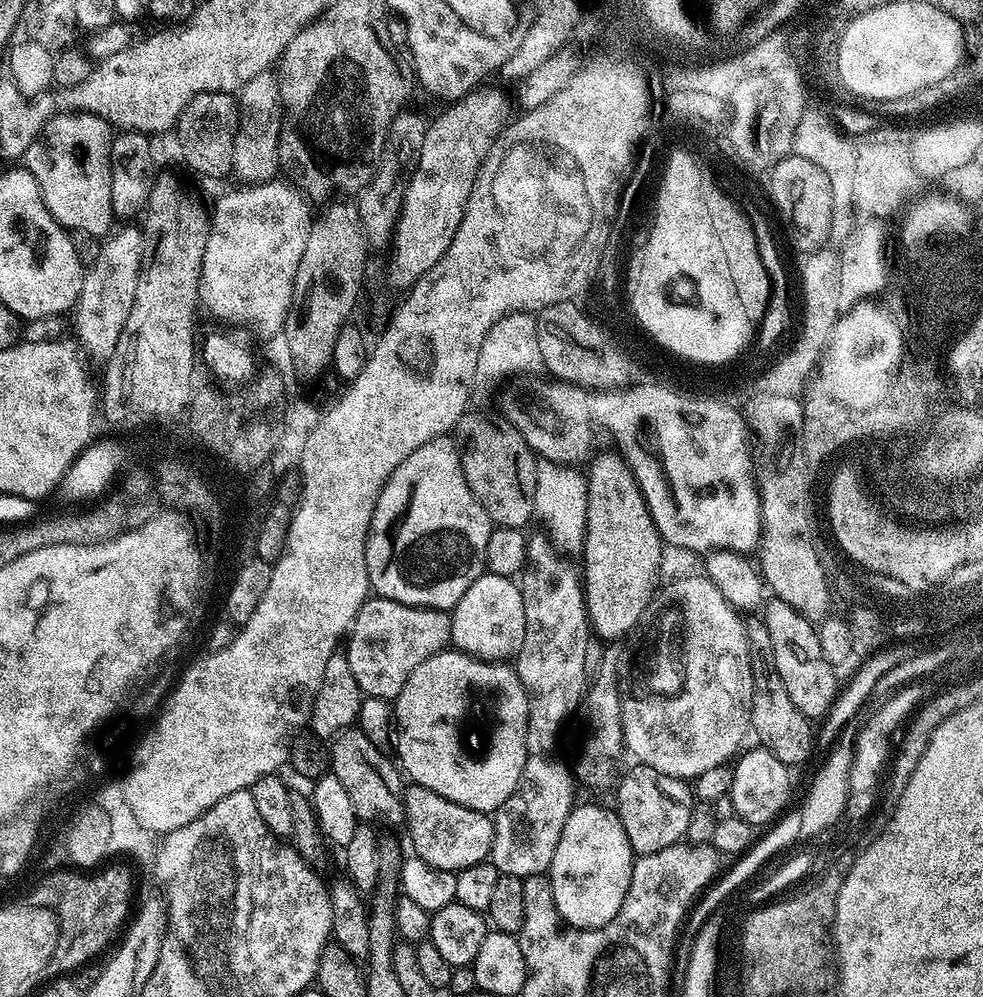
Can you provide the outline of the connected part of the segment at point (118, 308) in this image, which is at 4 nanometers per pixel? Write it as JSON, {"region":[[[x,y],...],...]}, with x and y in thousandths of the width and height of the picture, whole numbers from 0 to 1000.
{"region":[[[141,228],[126,229],[115,232],[105,242],[102,254],[89,266],[83,283],[81,297],[77,300],[75,316],[77,316],[77,337],[81,340],[84,356],[95,361],[99,367],[109,365],[112,355],[116,355],[116,347],[120,347],[120,339],[124,339],[124,327],[128,327],[128,319],[132,319],[132,307],[136,307],[136,291],[140,287],[142,267],[146,255],[146,235]]]}

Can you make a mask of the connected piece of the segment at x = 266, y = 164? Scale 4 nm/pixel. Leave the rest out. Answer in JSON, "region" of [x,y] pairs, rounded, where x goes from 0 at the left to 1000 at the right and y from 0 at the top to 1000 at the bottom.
{"region":[[[276,71],[262,74],[262,78],[254,78],[254,82],[250,82],[250,86],[245,88],[242,93],[242,103],[244,105],[244,125],[242,126],[242,134],[238,138],[238,166],[236,168],[239,180],[244,180],[243,184],[248,187],[257,187],[260,185],[271,185],[282,180],[281,172],[286,172],[285,163],[285,121],[287,119],[287,105],[285,102],[285,85],[282,77]]]}

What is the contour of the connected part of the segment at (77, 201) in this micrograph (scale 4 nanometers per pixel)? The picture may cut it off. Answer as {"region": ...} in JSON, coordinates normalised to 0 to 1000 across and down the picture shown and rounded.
{"region":[[[84,110],[65,112],[57,116],[49,125],[40,129],[36,142],[25,150],[22,157],[23,168],[39,183],[39,191],[43,191],[43,199],[47,203],[47,211],[67,231],[74,234],[86,233],[90,237],[106,239],[115,232],[116,218],[114,200],[112,199],[112,150],[114,149],[115,129],[102,116]]]}

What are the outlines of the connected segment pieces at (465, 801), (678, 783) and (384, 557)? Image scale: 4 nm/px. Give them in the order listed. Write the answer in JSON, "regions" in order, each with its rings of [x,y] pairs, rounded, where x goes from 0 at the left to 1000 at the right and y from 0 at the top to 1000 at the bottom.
{"regions":[[[[453,652],[433,660],[417,680],[413,680],[413,688],[403,698],[401,703],[401,751],[407,757],[406,769],[412,779],[416,778],[419,786],[429,788],[433,792],[442,792],[442,796],[450,796],[458,804],[466,804],[466,808],[474,808],[478,812],[487,814],[504,815],[506,810],[523,796],[525,789],[529,787],[529,781],[535,768],[537,759],[537,704],[538,697],[531,688],[529,677],[525,675],[524,669],[517,664],[502,664],[499,662],[485,662],[482,658],[476,658],[467,652]]],[[[656,766],[643,769],[647,770],[641,771],[627,790],[625,813],[647,859],[669,857],[669,853],[678,853],[678,849],[686,849],[699,840],[706,794],[697,783],[673,776],[673,772],[665,772]]],[[[459,436],[447,437],[433,443],[433,447],[425,447],[425,451],[421,451],[421,455],[417,455],[417,459],[413,459],[401,475],[397,475],[383,505],[372,544],[374,585],[383,598],[422,610],[459,612],[470,596],[482,588],[484,581],[492,577],[494,544],[498,544],[503,527],[494,512],[490,512],[482,499],[478,487],[474,487],[468,454]]]]}

